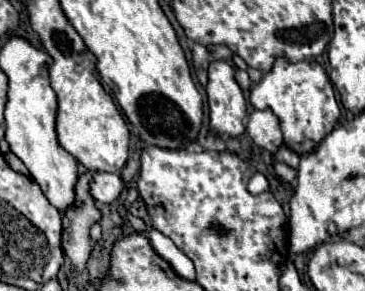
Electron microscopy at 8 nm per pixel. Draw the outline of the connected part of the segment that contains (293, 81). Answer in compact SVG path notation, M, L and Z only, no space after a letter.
M278 57L274 67L256 83L250 91L250 103L256 109L272 109L280 119L280 129L284 133L284 145L288 145L298 155L310 153L320 145L320 141L334 129L340 107L334 97L332 83L326 71L316 61L292 63L288 57Z

